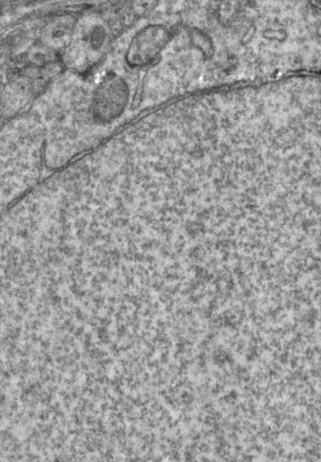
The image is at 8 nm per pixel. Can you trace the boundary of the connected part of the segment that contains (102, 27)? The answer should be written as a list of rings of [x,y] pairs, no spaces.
[[[87,11],[77,16],[70,42],[60,52],[65,69],[86,73],[97,65],[109,49],[114,36],[100,11]]]

